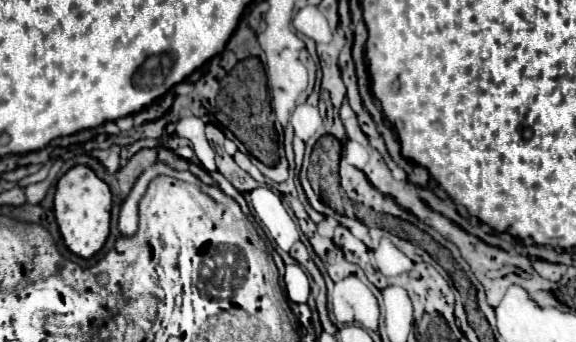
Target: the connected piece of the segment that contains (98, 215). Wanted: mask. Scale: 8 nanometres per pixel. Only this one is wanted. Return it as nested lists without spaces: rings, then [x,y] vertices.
[[[87,165],[71,167],[57,183],[55,191],[55,217],[59,223],[59,231],[63,235],[65,245],[77,253],[79,257],[95,255],[107,235],[109,235],[109,221],[111,221],[111,191],[109,185],[95,175],[95,171]]]

